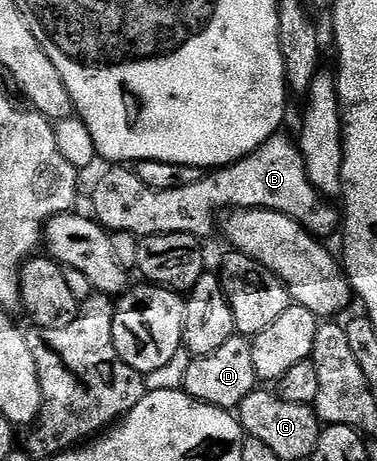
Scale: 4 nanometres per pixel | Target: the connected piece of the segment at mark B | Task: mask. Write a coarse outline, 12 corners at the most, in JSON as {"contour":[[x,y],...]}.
{"contour":[[297,142],[183,187],[111,166],[93,218],[110,233],[205,237],[217,207],[292,217],[335,234],[339,208],[311,186]]}

